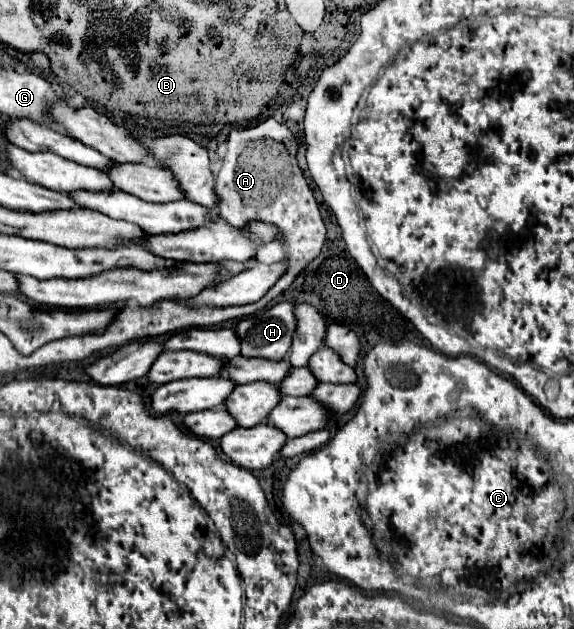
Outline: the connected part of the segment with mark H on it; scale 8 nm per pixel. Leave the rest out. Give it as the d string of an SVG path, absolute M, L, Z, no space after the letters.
M279 302L269 310L237 324L241 356L281 360L287 356L297 330L295 302Z

